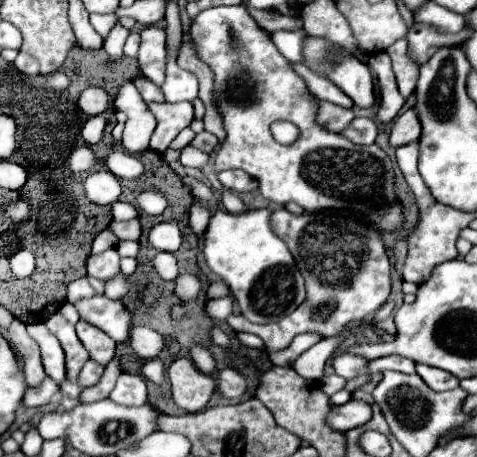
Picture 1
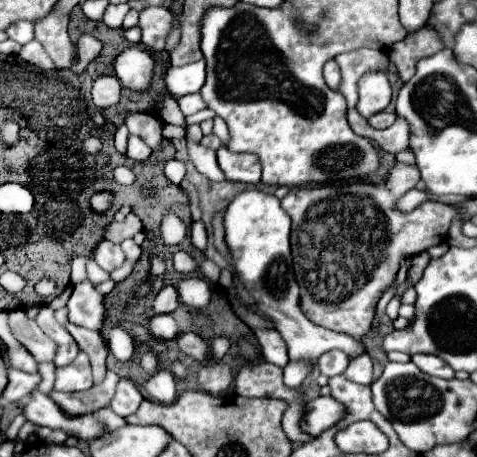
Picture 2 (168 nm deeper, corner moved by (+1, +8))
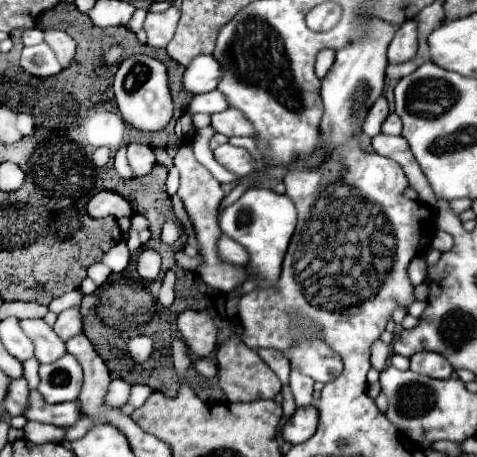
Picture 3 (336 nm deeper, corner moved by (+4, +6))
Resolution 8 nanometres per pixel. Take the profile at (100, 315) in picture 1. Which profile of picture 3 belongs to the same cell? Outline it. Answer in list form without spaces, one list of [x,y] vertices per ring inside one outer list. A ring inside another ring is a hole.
[[[70,308],[62,312],[54,324],[54,332],[60,336],[62,342],[68,342],[70,338],[78,336],[82,332],[82,316],[78,308]]]

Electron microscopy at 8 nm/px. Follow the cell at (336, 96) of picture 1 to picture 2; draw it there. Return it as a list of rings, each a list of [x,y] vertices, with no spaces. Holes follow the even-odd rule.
[[[329,60],[323,68],[323,78],[327,82],[327,86],[331,86],[333,90],[339,90],[339,84],[341,84],[341,72],[337,68],[337,62],[335,60]]]

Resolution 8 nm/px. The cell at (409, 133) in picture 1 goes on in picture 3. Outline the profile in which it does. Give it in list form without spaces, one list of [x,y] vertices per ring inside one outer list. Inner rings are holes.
[[[378,134],[372,138],[372,146],[376,150],[376,154],[392,158],[394,162],[400,164],[400,168],[404,170],[408,184],[418,192],[418,200],[428,206],[434,208],[436,206],[436,196],[434,190],[430,186],[430,182],[426,180],[424,172],[420,170],[416,158],[410,152],[408,142],[402,136],[386,136],[386,134]]]

